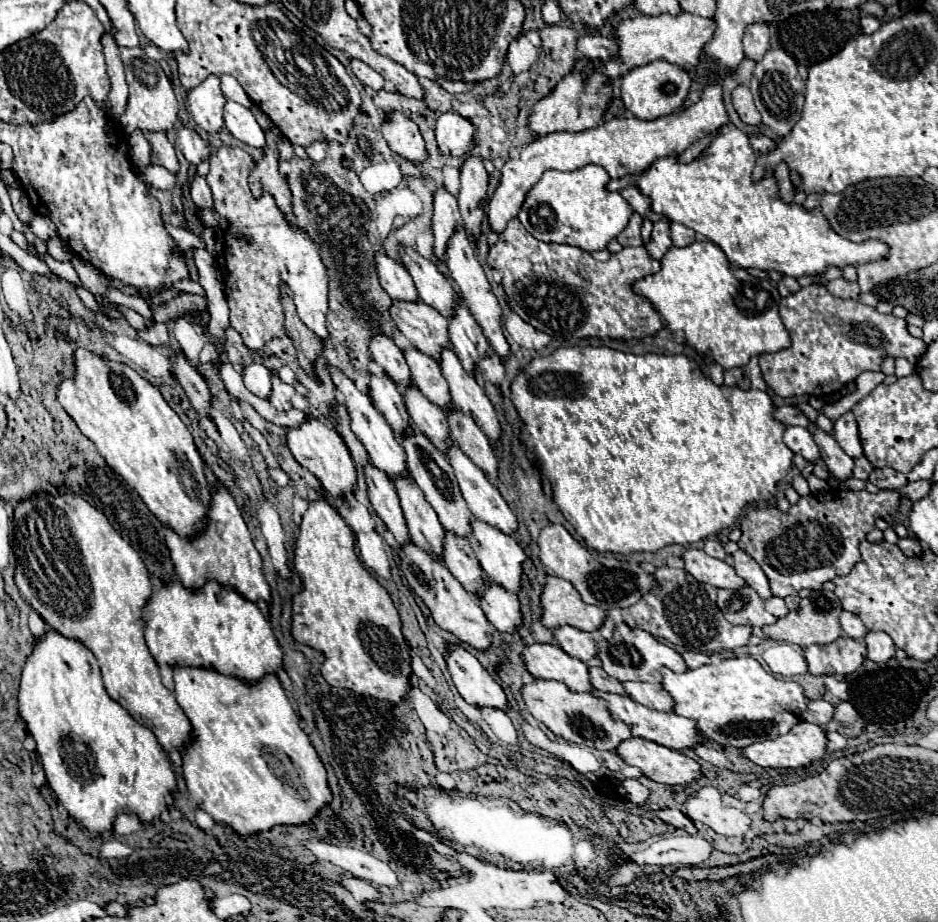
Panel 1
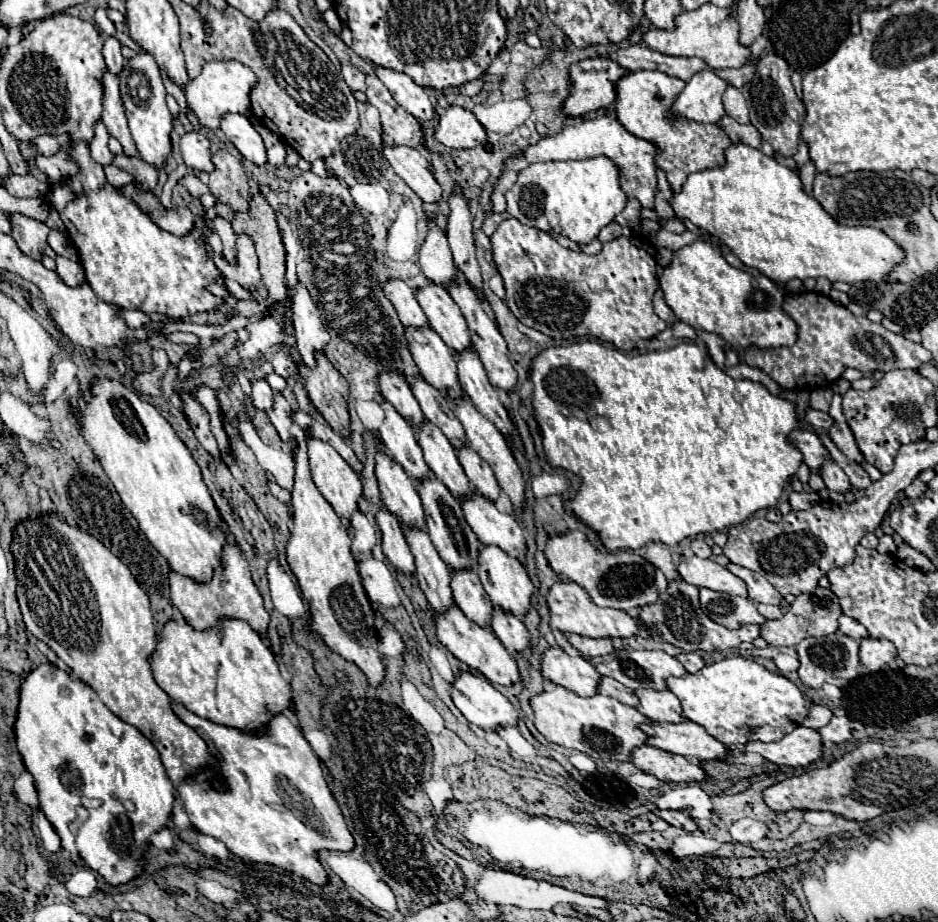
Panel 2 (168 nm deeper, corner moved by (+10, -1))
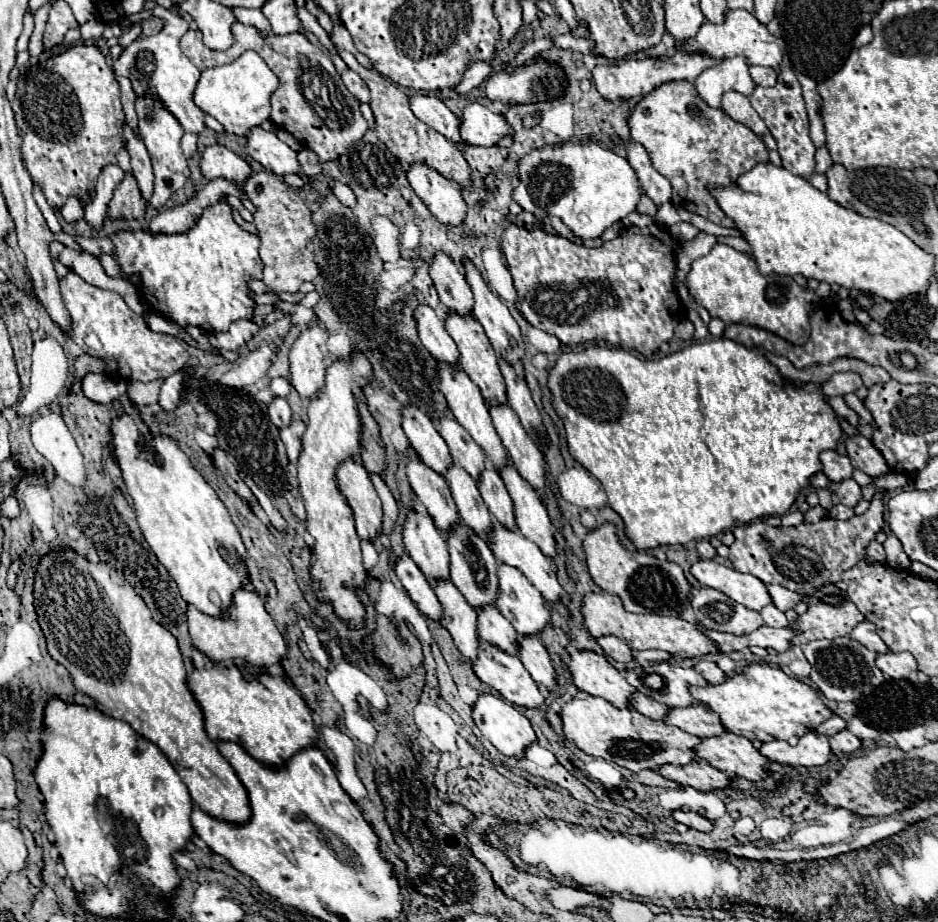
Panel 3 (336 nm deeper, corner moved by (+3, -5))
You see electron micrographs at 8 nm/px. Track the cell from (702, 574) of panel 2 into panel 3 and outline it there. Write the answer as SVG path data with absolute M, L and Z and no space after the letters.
M698 560L692 564L690 572L702 586L720 590L750 610L762 610L772 602L762 580L754 578L752 574L742 574L734 568L726 568L714 560Z

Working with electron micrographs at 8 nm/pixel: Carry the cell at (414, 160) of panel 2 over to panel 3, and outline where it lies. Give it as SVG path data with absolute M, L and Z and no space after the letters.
M424 162L410 164L408 182L418 194L418 198L426 204L426 208L444 224L458 226L466 214L466 204L460 196L460 186Z

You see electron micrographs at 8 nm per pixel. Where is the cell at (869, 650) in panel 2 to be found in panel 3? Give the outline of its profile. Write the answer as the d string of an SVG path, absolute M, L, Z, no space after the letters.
M886 652L876 656L876 666L890 678L908 678L912 672L916 672L916 660L910 652Z

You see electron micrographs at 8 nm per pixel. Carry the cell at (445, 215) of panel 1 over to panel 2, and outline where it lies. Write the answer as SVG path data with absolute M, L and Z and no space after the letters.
M435 222L429 224L429 234L419 250L419 262L425 278L433 284L447 288L457 278L457 268L447 244L447 238L441 234Z

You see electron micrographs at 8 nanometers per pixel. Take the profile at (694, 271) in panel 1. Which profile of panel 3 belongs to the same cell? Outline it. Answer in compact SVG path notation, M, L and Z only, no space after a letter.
M716 244L710 254L692 262L692 270L686 276L686 288L704 306L710 318L720 318L726 324L746 324L768 330L790 344L804 346L810 340L808 314L816 306L812 290L802 290L792 278L762 276L756 262L726 244Z

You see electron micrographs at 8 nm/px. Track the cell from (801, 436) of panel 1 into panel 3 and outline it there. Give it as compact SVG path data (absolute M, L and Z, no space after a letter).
M824 450L820 452L820 462L822 462L822 472L832 480L840 482L844 478L852 476L852 462L848 456L838 454L836 450Z

